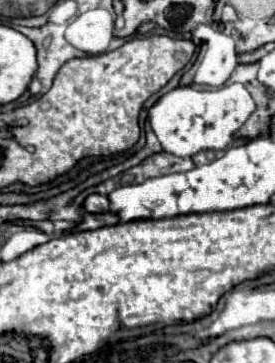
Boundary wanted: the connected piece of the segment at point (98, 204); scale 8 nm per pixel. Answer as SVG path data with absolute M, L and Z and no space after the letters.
M98 193L88 195L86 201L84 201L84 211L86 213L108 213L110 211L110 201L108 201L108 197L98 195Z

